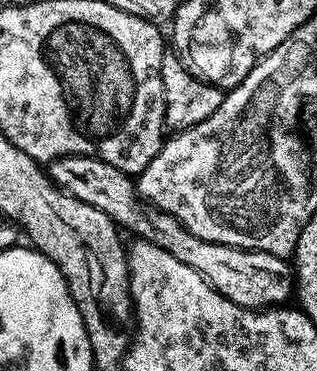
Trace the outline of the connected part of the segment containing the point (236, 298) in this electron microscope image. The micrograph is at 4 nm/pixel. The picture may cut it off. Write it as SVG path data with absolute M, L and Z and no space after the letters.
M66 155L63 159L51 160L46 170L56 186L78 197L78 201L86 201L86 205L102 209L102 213L106 213L106 217L110 217L121 228L129 227L137 231L135 234L139 238L166 249L166 253L178 257L182 265L190 265L190 269L197 271L213 289L222 293L222 297L234 301L234 305L259 311L287 304L293 298L294 267L287 258L194 237L194 233L186 230L168 211L159 211L157 207L145 203L136 190L133 176L122 169L114 169L114 165L97 159L95 155Z

